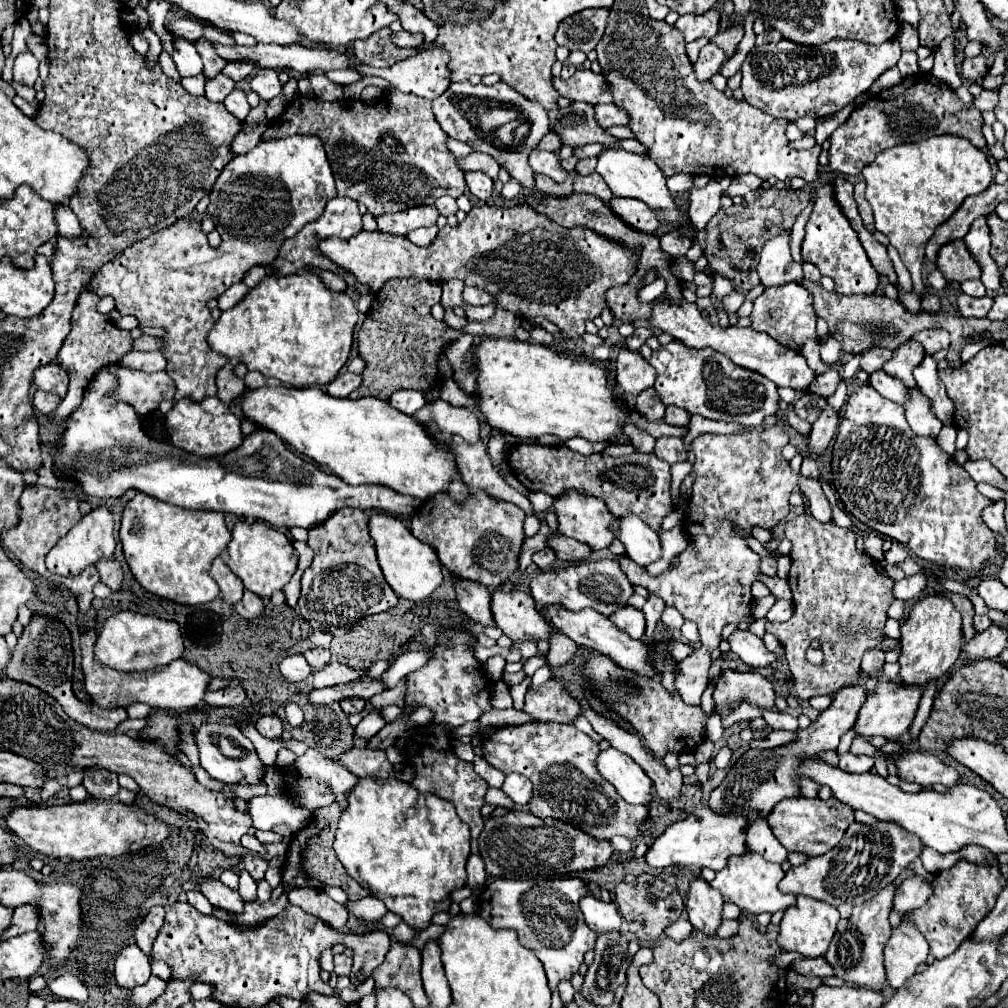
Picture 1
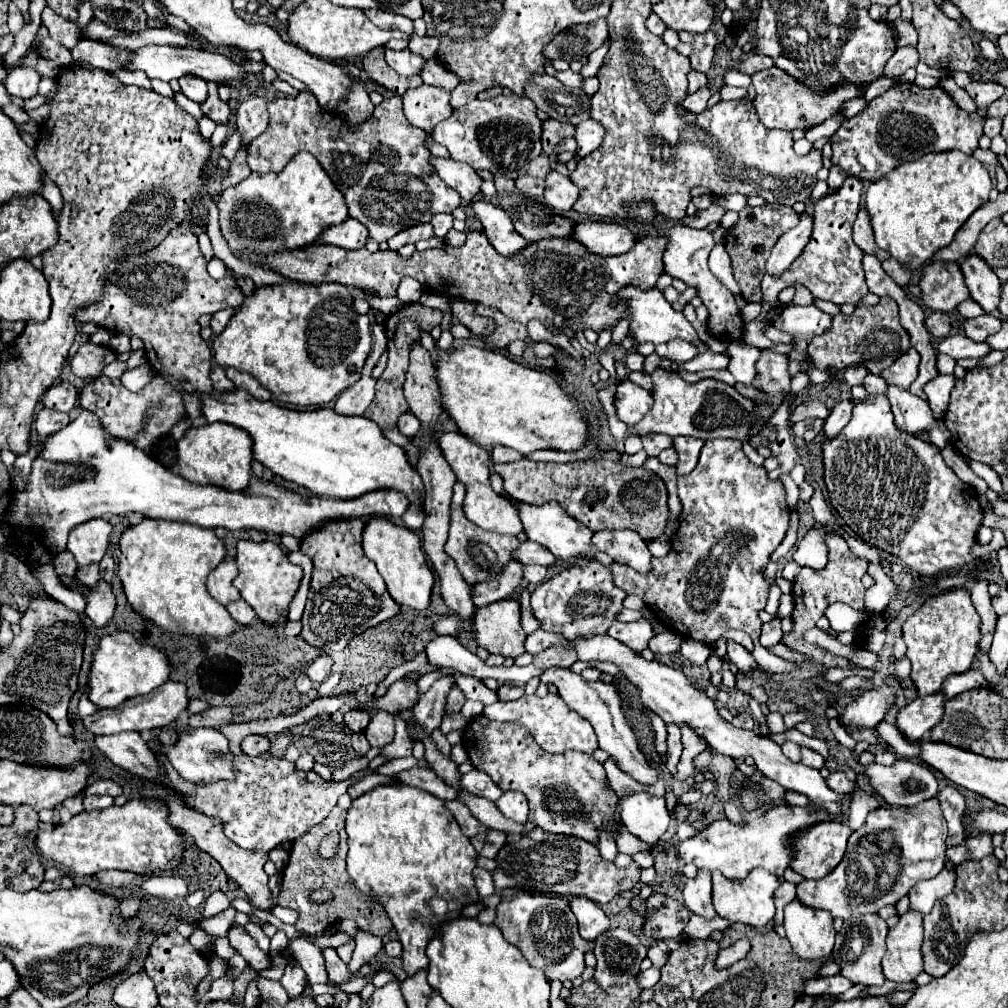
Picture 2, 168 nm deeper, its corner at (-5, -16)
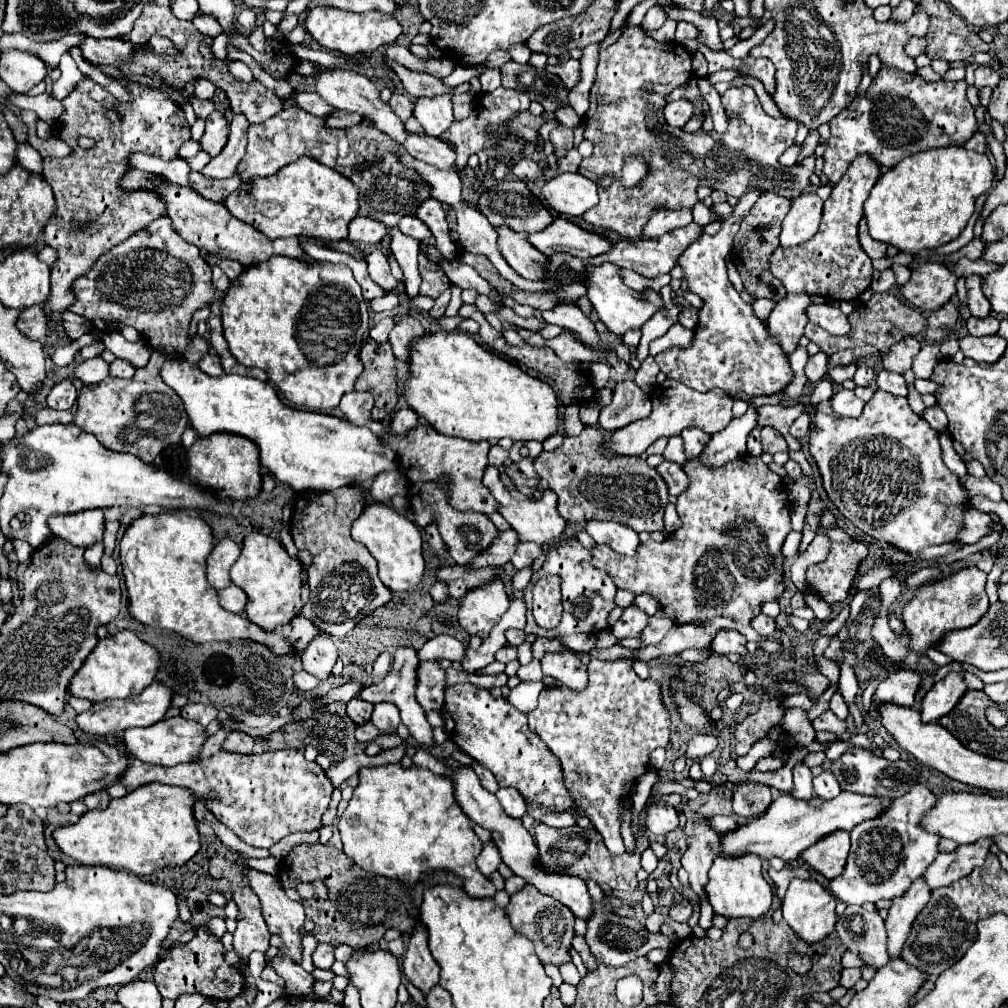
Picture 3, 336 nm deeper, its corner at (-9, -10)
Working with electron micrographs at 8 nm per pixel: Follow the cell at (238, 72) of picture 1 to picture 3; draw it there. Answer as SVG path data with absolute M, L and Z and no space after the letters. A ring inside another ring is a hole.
M191 96L190 100L196 117L207 119L207 117L215 110L214 102L212 100L201 100L196 96Z

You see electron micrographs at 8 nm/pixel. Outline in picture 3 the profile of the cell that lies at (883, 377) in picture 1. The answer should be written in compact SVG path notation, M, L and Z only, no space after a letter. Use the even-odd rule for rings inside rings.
M857 360L857 372L853 376L855 386L869 386L875 378L875 370L871 366L867 366L865 360Z

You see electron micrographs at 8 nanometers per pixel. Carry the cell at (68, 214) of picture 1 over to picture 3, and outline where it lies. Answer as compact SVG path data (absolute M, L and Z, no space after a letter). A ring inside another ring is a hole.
M17 144L17 162L29 170L29 172L37 172L41 174L43 172L43 166L41 166L41 156L35 148L31 148L29 144Z

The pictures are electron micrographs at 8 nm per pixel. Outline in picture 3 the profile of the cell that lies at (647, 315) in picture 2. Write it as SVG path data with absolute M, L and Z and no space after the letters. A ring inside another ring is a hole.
M601 264L601 266L587 266L585 274L583 274L583 284L587 286L587 298L591 300L599 320L607 326L609 332L621 336L627 330L633 328L641 328L663 304L661 296L655 292L647 292L643 294L635 294L635 290L627 290L627 286L623 286L623 282L619 282L619 268L615 264Z

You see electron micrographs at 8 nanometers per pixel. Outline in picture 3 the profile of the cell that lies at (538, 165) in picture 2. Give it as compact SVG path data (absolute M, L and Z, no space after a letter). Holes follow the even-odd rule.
M519 158L519 160L511 166L511 172L513 172L519 180L523 180L523 182L533 182L533 180L537 180L541 174L545 174L545 172L539 168L537 162L527 160L527 158Z

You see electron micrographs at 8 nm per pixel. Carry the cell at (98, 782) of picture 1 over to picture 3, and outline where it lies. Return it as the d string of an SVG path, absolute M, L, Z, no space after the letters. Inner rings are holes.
M99 790L99 792L87 794L87 796L83 798L83 802L85 802L85 806L87 806L89 810L103 810L103 808L109 804L109 794L107 794L107 790Z

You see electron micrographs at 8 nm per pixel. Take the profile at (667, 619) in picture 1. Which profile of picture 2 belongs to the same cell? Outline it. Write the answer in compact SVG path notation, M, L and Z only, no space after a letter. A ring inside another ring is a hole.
M665 630L661 634L655 634L651 638L651 644L649 646L651 646L651 650L655 654L675 654L675 652L679 652L681 642L683 642L683 636L681 634L673 632L673 630Z

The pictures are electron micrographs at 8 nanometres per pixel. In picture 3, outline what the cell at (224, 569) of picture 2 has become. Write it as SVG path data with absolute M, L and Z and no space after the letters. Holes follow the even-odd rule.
M223 538L215 544L215 548L207 558L207 580L215 590L227 588L231 584L229 570L237 562L239 554L241 554L241 548L229 538Z

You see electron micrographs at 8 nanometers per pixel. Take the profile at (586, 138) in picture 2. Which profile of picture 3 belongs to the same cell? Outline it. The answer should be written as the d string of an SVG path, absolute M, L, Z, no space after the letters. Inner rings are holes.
M569 106L567 108L557 108L555 118L557 118L557 122L561 122L563 126L569 126L569 128L575 128L581 122L581 118Z

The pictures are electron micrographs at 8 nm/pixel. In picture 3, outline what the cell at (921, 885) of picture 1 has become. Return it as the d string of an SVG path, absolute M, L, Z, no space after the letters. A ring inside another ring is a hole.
M981 838L979 842L973 842L971 846L959 846L955 852L939 854L931 866L925 872L925 880L929 888L941 888L949 886L959 878L965 878L971 874L973 868L983 866L987 854L989 854L991 840Z

